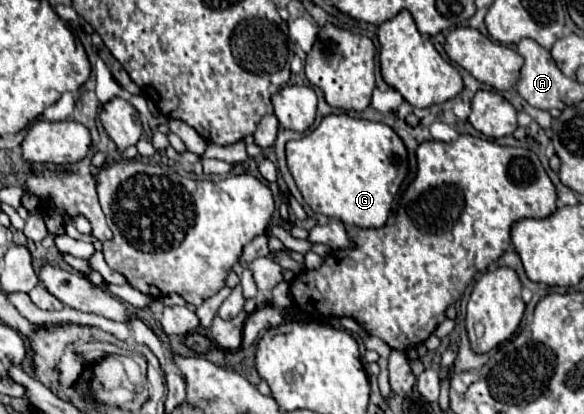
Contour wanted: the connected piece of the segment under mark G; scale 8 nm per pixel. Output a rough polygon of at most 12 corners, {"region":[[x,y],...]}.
{"region":[[329,114],[287,142],[313,212],[387,222],[407,174],[387,124]]}

